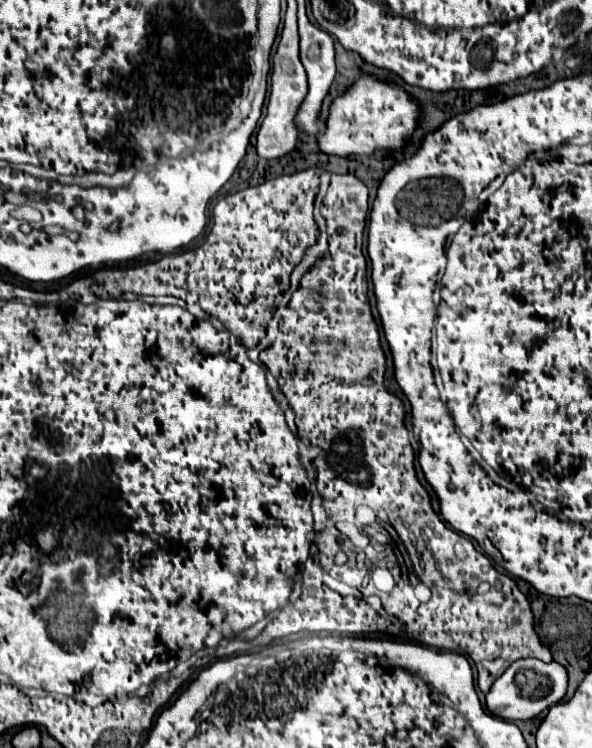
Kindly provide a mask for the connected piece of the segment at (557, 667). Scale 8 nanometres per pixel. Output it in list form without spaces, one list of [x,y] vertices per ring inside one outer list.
[[[523,658],[513,662],[501,678],[495,680],[493,688],[487,694],[489,712],[505,720],[529,720],[549,710],[553,704],[561,702],[567,694],[567,668],[559,662],[541,662],[539,658]]]

